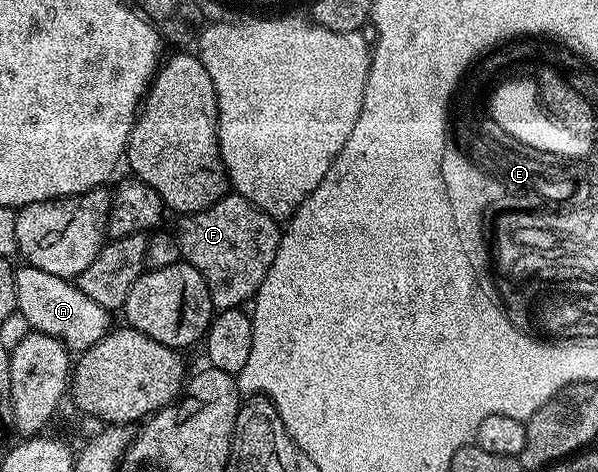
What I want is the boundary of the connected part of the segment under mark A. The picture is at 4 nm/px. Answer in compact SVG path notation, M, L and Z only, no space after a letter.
M27 264L16 270L18 284L18 312L28 321L35 333L49 334L64 343L72 352L88 350L113 329L113 315L102 304L94 304L79 286L62 276L50 276Z

